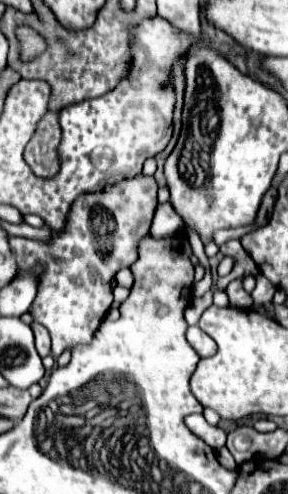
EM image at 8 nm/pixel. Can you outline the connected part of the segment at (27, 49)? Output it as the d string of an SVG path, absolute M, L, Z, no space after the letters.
M17 28L17 38L21 40L21 54L23 60L29 60L33 56L37 56L39 52L45 50L45 42L41 36L37 36L33 30L29 28Z

